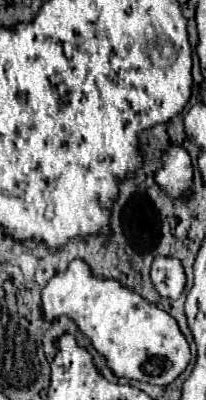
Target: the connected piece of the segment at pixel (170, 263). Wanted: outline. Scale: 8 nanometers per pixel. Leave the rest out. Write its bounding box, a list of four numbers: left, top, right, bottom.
[150,256,185,298]

